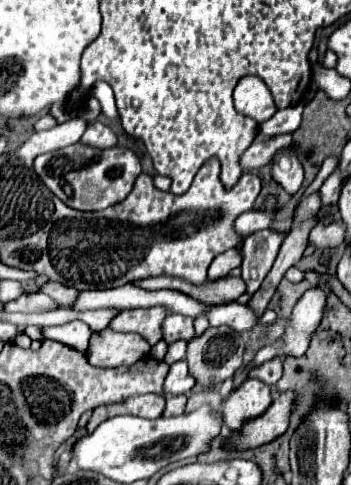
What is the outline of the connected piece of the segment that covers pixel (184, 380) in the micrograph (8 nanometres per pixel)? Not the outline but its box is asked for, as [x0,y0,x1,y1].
[163,360,195,396]

